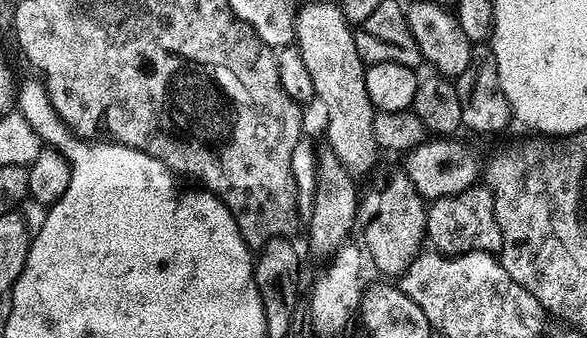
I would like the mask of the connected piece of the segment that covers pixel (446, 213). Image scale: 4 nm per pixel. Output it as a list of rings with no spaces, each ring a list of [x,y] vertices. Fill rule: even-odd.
[[[475,183],[456,195],[436,197],[426,211],[426,235],[437,252],[447,255],[459,253],[493,253],[502,247],[500,227],[494,214],[494,195],[485,184]]]

